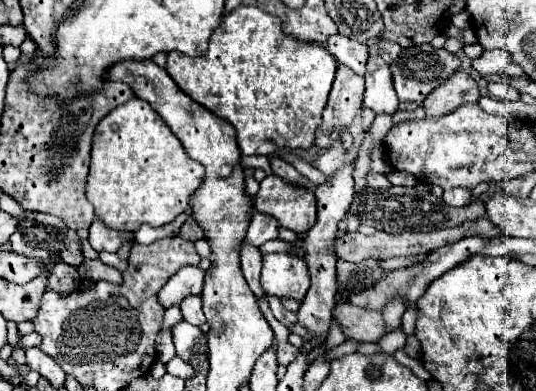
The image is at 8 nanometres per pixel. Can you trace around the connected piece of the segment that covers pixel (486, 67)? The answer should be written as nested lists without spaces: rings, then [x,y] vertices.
[[[493,49],[493,51],[483,51],[475,61],[473,61],[473,69],[479,71],[481,75],[503,75],[503,71],[507,69],[507,65],[511,63],[511,57],[507,51],[503,49]]]

